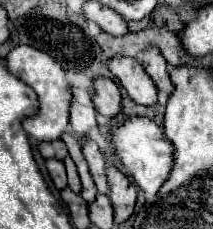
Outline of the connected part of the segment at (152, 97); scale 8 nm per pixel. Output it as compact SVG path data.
M113 56L109 60L109 72L119 80L119 84L125 88L129 98L137 104L151 106L157 102L157 88L151 78L139 70L139 62L135 58L125 56Z

